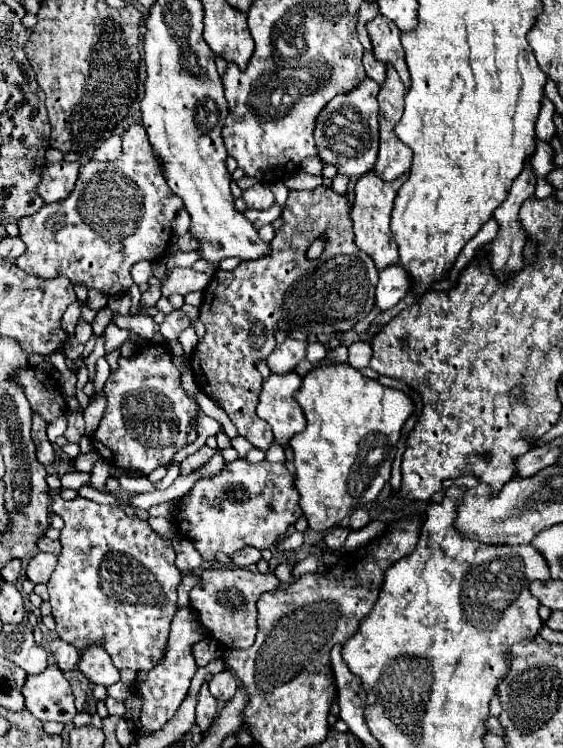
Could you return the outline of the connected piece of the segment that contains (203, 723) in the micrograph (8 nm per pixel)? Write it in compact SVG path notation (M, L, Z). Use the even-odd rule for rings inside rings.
M204 682L202 688L200 688L200 694L198 694L198 704L196 704L196 726L206 732L216 716L218 708L216 708L216 700L214 696L210 694L208 690L208 684Z

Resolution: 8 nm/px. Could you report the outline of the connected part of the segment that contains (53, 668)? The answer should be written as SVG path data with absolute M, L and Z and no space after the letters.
M48 664L40 674L28 674L22 694L26 708L42 722L56 720L70 724L76 716L70 682L56 664Z

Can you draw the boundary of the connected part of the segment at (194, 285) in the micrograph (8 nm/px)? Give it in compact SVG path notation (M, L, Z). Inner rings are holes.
M174 268L172 274L166 278L162 284L162 294L172 296L172 294L182 294L186 296L188 292L204 290L210 282L210 274L194 272L192 268Z

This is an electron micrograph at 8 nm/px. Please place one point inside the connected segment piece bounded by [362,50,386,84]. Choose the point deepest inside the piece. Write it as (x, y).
(374, 68)

